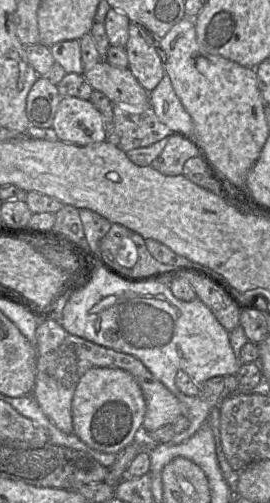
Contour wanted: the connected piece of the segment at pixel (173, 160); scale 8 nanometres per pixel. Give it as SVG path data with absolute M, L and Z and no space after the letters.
M170 135L165 138L168 138L165 148L150 166L163 175L182 175L185 162L197 157L197 150L181 137Z

